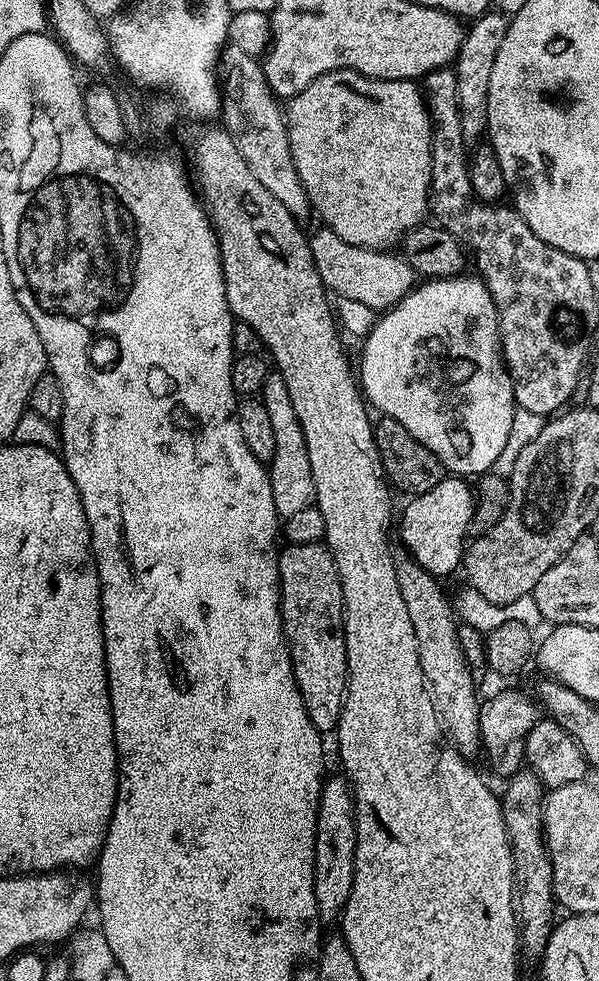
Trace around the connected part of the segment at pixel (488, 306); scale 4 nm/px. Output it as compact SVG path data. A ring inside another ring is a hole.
M468 275L425 279L423 282L417 283L416 287L393 308L389 308L387 312L383 313L375 321L367 336L363 337L364 349L360 352L358 383L365 401L375 411L377 408L380 416L389 416L402 422L402 426L406 426L406 430L410 430L410 434L414 434L414 438L418 438L418 442L422 442L422 446L426 446L426 450L435 452L440 457L441 464L449 473L461 478L479 478L484 473L495 469L498 454L502 454L502 450L506 446L506 437L510 434L510 422L514 422L514 414L518 405L512 389L512 376L508 373L504 363L504 354L500 346L500 319L496 313L492 295L483 279L477 278L475 275L473 275L474 277Z

